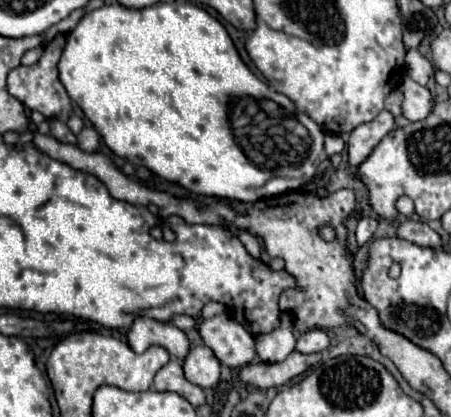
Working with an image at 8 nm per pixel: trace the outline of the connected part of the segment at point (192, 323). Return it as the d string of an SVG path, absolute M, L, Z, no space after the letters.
M176 316L176 318L172 320L172 324L178 326L180 330L184 330L184 332L188 332L188 330L198 330L198 320L192 318L192 316Z

